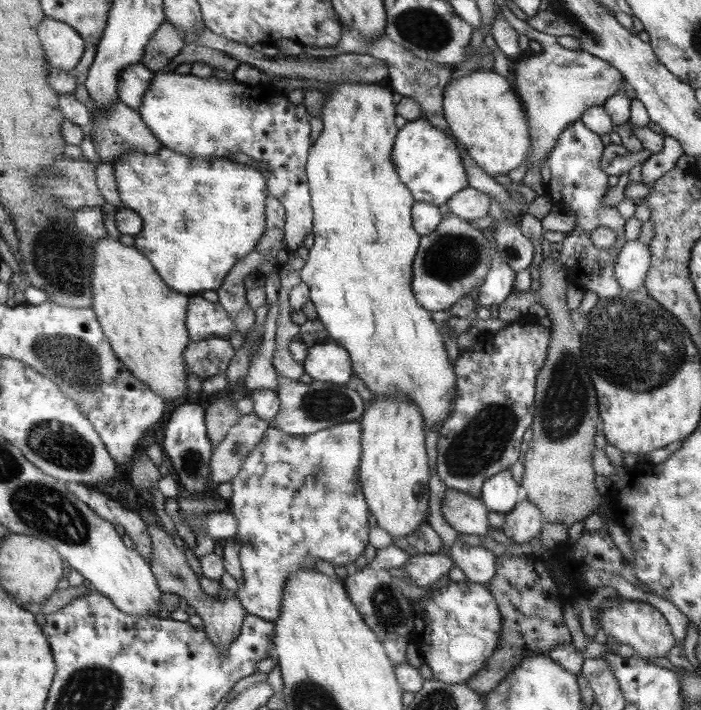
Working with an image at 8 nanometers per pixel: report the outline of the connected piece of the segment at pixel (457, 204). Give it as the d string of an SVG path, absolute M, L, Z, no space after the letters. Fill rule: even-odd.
M471 187L457 192L446 203L449 213L467 221L486 216L489 204L490 198L486 194Z

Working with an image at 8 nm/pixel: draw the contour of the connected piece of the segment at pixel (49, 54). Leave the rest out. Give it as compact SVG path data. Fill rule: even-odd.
M44 17L37 26L37 33L47 64L62 71L74 70L83 52L83 39L76 29L60 20Z

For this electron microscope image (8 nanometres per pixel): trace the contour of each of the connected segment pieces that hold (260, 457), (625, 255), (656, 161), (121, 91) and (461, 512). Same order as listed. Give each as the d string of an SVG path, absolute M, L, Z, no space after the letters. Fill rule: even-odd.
M358 421L337 424L311 435L290 436L279 429L267 428L257 449L243 459L239 473L231 479L231 497L228 512L235 517L235 543L239 545L238 558L243 587L234 592L247 614L275 622L281 615L281 595L288 576L297 568L314 570L315 560L335 566L351 568L351 562L363 554L367 544L367 502L360 487L360 444L362 430Z
M629 241L621 247L616 260L616 280L624 291L637 292L643 290L643 279L647 267L651 264L649 248L641 242Z
M663 135L661 151L651 155L642 162L641 183L653 184L658 178L684 160L684 155L677 141Z
M140 63L125 67L125 70L120 72L117 99L128 105L129 108L137 110L139 103L141 103L141 97L143 97L153 75L153 72L147 70Z
M446 489L442 498L441 514L443 520L458 534L475 534L483 537L488 534L489 510L484 502L453 489Z

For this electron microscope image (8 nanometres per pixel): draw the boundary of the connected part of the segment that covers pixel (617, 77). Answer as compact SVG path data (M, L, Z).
M499 1L496 7L498 14L511 24L517 34L524 34L540 44L539 53L528 53L509 72L517 96L521 97L521 104L528 114L528 128L532 136L532 154L525 159L524 165L535 164L541 168L561 132L575 120L580 120L589 107L602 106L607 98L619 92L625 79L608 61L581 49L566 49L554 36L533 30L528 23L515 17L503 2Z

